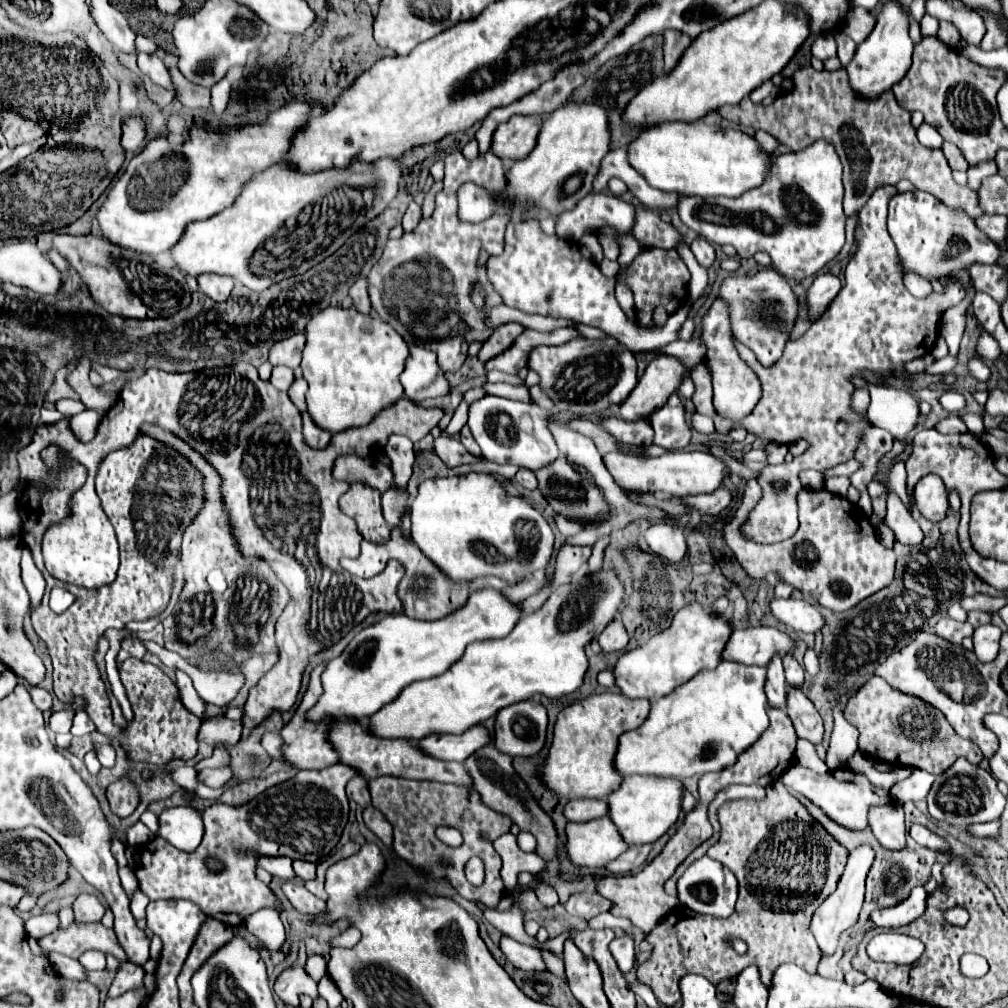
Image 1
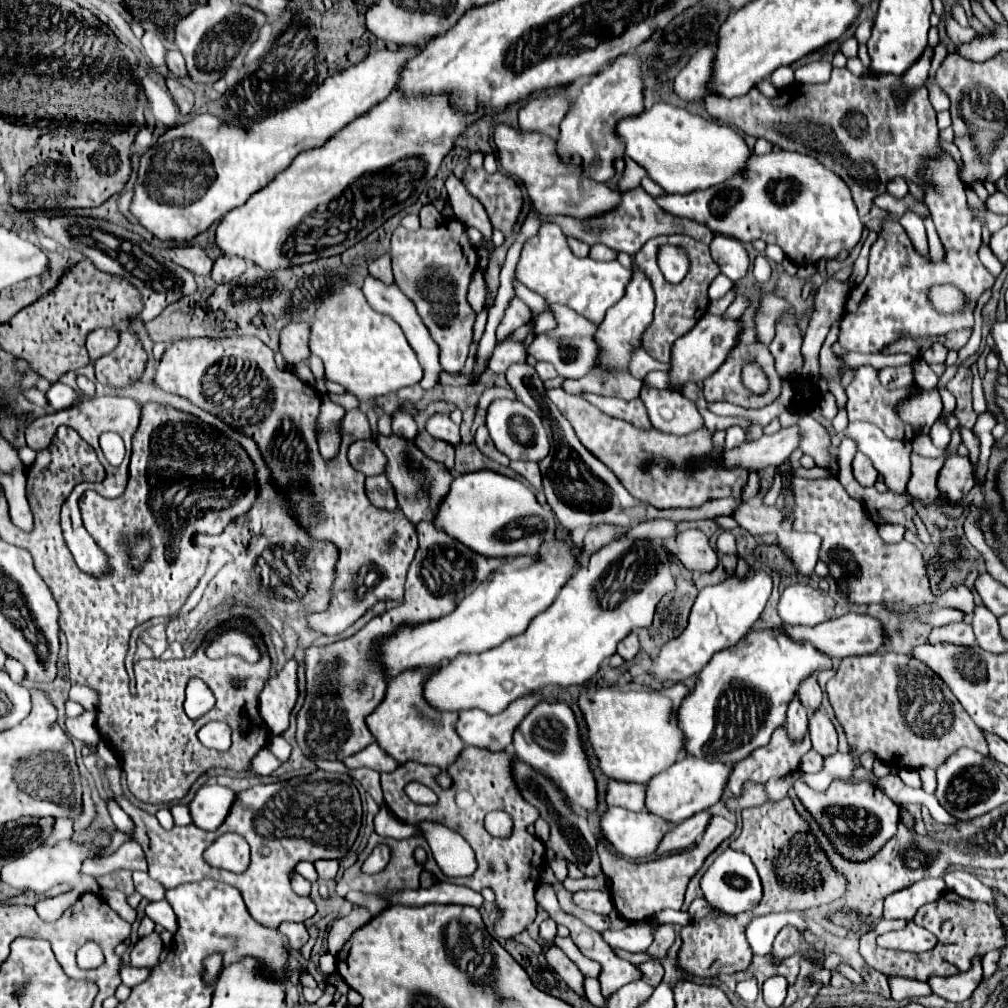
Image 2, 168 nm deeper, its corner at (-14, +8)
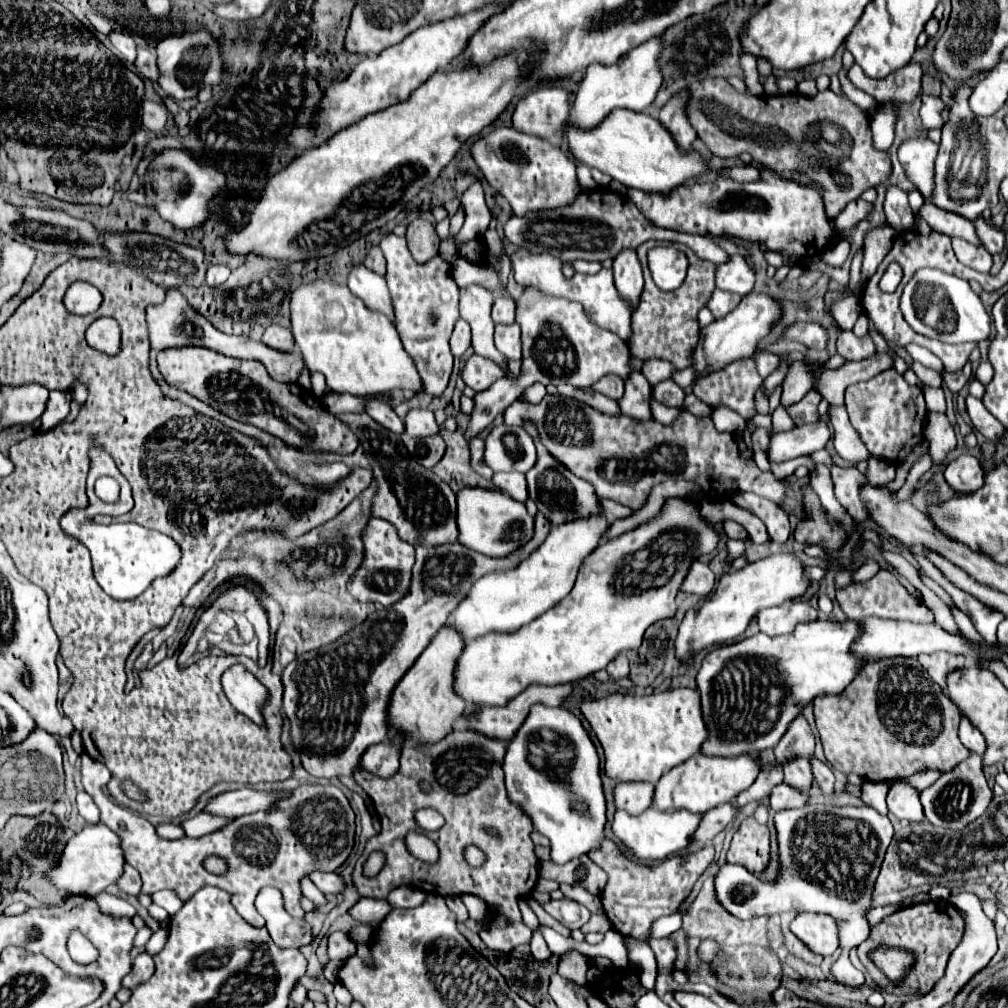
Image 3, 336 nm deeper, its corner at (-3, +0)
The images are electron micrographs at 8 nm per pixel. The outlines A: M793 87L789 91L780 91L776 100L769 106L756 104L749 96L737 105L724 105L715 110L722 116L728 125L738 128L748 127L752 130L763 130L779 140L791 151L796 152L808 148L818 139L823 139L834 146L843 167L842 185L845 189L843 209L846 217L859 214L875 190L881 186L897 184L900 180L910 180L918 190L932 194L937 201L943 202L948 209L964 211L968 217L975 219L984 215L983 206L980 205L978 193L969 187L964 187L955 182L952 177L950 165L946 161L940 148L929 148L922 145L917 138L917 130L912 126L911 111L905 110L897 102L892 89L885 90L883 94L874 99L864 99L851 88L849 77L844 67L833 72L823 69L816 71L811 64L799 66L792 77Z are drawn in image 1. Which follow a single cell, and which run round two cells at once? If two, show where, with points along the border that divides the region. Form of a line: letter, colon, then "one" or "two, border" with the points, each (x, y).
A: one

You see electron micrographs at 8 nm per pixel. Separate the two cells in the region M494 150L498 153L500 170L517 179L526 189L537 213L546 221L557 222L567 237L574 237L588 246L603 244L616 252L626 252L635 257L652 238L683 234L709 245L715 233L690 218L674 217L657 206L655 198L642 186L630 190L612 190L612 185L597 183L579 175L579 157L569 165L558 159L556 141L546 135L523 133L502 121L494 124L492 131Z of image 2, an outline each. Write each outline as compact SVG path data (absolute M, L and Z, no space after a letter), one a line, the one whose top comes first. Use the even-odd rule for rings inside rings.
M502 121L500 126L494 124L492 131L494 150L498 153L500 170L517 179L526 189L537 213L544 218L549 216L564 215L577 219L594 218L595 215L607 214L614 210L622 199L622 190L612 185L597 183L579 175L579 157L575 157L569 165L558 159L556 141L546 135L536 133L523 133L513 129Z
M642 186L630 190L622 190L622 199L614 210L607 211L607 214L595 215L594 218L577 219L570 216L547 215L546 221L557 222L562 228L563 234L567 237L574 237L588 244L588 246L603 244L616 252L626 252L635 257L637 252L645 246L652 238L663 235L683 234L694 238L698 242L709 245L715 233L690 218L674 217L657 206L655 198L650 196Z

